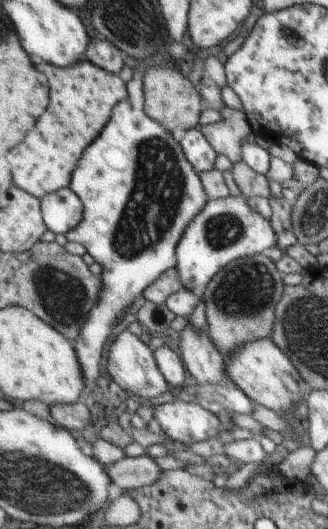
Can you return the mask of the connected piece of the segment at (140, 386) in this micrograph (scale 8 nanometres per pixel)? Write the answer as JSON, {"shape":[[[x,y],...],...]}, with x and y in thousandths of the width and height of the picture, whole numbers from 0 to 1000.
{"shape":[[[381,622],[351,637],[351,645],[332,656],[332,671],[326,671],[329,703],[351,724],[360,724],[396,745],[424,747],[439,758],[463,758],[470,750],[485,750],[485,747],[521,737],[515,724],[503,720],[503,713],[479,698],[466,667],[470,664],[454,658],[451,650]]]}

